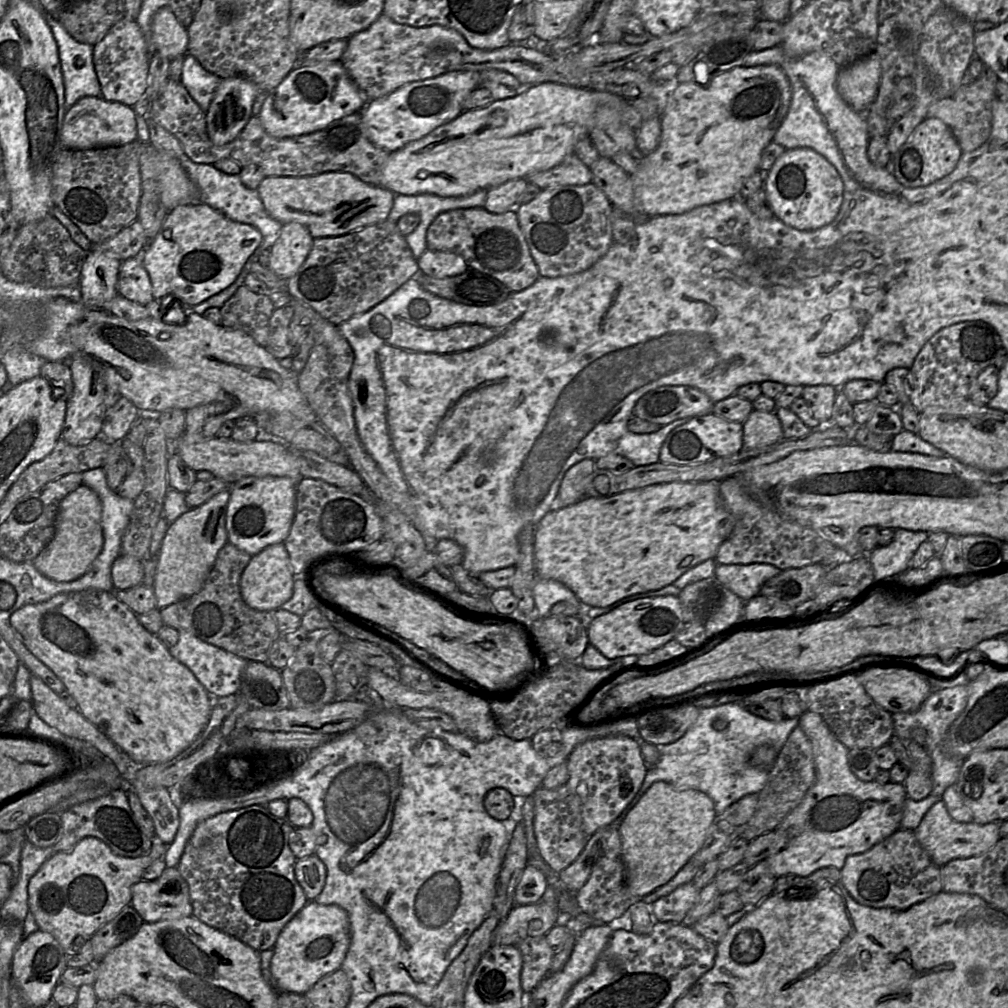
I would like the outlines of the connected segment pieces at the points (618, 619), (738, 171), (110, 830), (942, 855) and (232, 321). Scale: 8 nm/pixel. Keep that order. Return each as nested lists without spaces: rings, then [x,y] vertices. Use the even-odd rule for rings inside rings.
[[[660,596],[625,603],[594,618],[587,627],[589,645],[610,660],[631,660],[674,639],[683,624],[683,610],[676,596]]]
[[[778,65],[739,66],[716,75],[708,84],[697,84],[695,82],[680,83],[668,97],[667,104],[662,112],[660,119],[661,136],[658,147],[649,155],[644,156],[638,170],[633,175],[630,175],[636,208],[640,214],[643,217],[683,214],[699,206],[737,197],[745,180],[759,170],[762,152],[772,141],[776,131],[787,115],[790,103],[791,84],[783,69]]]
[[[113,790],[98,799],[75,805],[60,813],[62,835],[52,845],[56,852],[71,850],[81,839],[95,837],[104,842],[118,856],[136,858],[149,853],[152,847],[150,839],[135,821],[128,803],[127,793]]]
[[[942,799],[928,810],[914,833],[932,861],[941,867],[956,858],[979,856],[991,850],[1001,838],[1000,822],[986,824],[958,822],[950,816]]]
[[[242,285],[220,308],[221,325],[243,330],[259,345],[266,347],[269,320],[274,310],[269,296],[255,293]]]

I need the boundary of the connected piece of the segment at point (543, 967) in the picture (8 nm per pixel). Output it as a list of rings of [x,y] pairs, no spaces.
[[[545,935],[526,938],[517,948],[522,956],[521,987],[525,993],[530,993],[548,975],[554,953]]]

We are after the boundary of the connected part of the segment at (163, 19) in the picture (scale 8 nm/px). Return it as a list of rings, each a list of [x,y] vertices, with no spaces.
[[[169,6],[160,8],[154,15],[152,40],[157,51],[169,60],[187,54],[187,29],[179,23]]]

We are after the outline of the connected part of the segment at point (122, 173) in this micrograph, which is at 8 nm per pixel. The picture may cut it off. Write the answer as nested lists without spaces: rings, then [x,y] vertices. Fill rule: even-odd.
[[[135,140],[131,143],[94,149],[61,149],[52,167],[52,198],[57,206],[91,241],[98,245],[138,219],[141,196],[139,159],[147,143]]]

